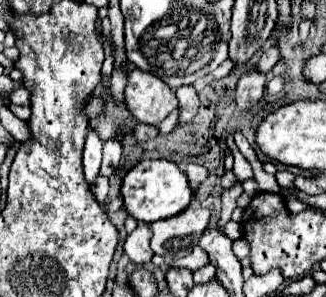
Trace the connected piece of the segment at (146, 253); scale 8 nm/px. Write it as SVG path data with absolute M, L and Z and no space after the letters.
M139 225L127 239L125 239L125 255L129 255L131 263L135 265L143 265L147 261L151 261L153 257L153 251L149 247L149 241L151 241L151 229L147 225Z

